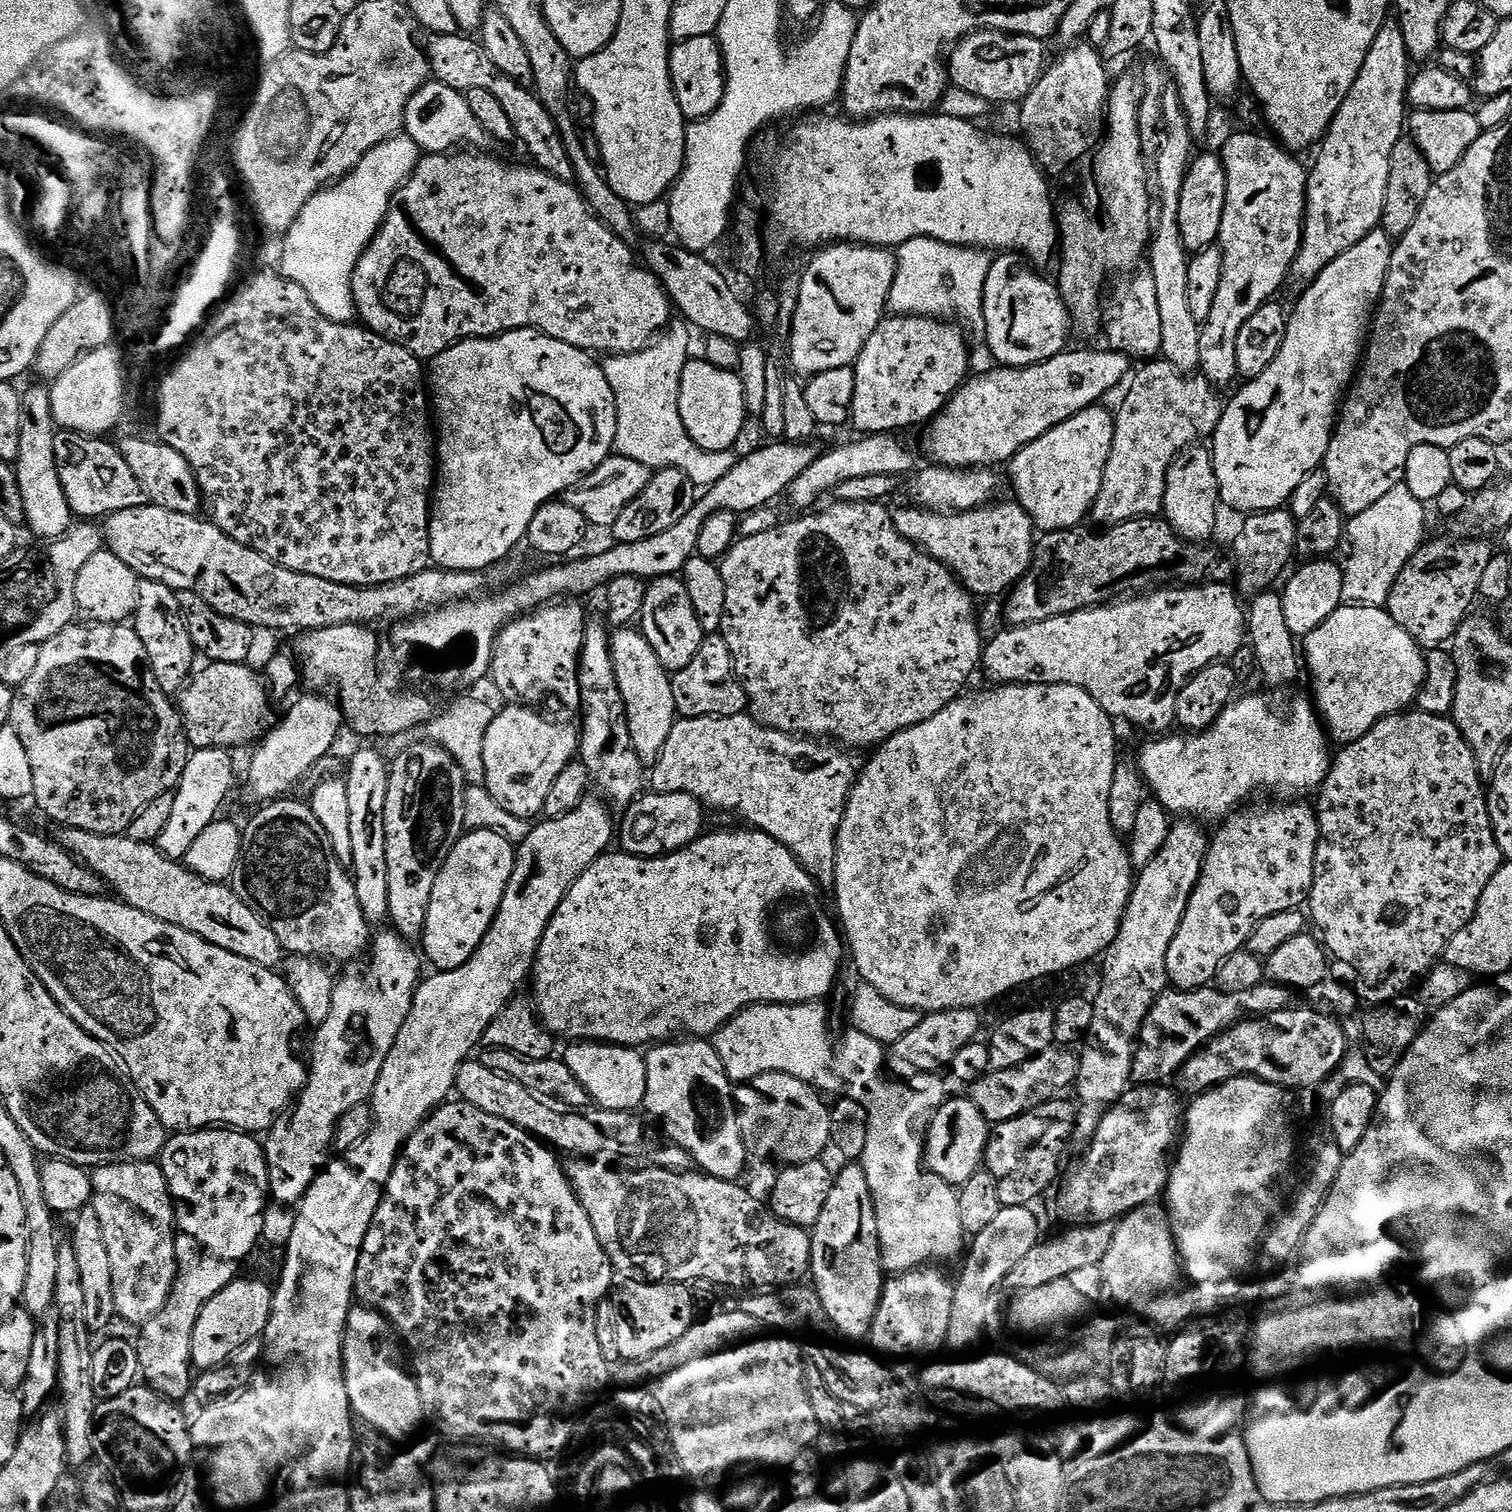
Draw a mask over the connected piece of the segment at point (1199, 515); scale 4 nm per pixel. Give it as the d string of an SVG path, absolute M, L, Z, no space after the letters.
M1203 443L1190 444L1170 462L1166 474L1166 494L1164 495L1163 519L1168 525L1183 538L1183 540L1194 540L1197 542L1208 542L1213 539L1212 531L1216 528L1216 511L1221 511L1222 501L1220 498L1220 487L1218 478L1214 474L1214 462L1211 451Z

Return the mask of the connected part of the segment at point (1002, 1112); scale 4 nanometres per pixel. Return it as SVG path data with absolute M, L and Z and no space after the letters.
M1053 1046L1018 1066L1010 1066L1008 1070L988 1071L972 1083L970 1098L974 1106L982 1110L989 1125L1010 1122L1010 1118L1018 1118L1018 1114L1028 1112L1067 1093L1064 1091L1067 1088L1069 1091L1076 1083L1079 1065L1080 1061L1075 1051L1064 1046Z

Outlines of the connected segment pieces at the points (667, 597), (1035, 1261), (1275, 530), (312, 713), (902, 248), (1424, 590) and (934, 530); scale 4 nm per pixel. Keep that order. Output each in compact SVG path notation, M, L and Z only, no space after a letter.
M659 576L648 584L638 628L650 646L654 646L658 662L662 662L662 666L672 674L681 672L694 662L694 654L698 654L706 635L698 622L698 614L694 614L694 602L690 602L690 594L686 594L683 579L676 576Z
M1089 1224L1072 1226L1069 1229L1069 1232L1064 1232L1053 1240L1041 1239L1034 1246L1034 1250L1022 1254L1022 1259L1014 1265L1014 1270L1006 1274L1003 1287L1009 1288L1012 1294L1019 1294L1046 1286L1046 1282L1058 1282L1058 1278L1099 1269L1102 1258L1106 1258L1106 1250L1110 1250L1110 1242L1114 1242L1113 1225Z
M1287 507L1273 508L1270 512L1257 512L1245 520L1248 521L1241 526L1230 552L1236 565L1239 595L1251 598L1260 595L1261 592L1269 591L1275 585L1272 583L1280 575L1281 577L1285 575L1284 567L1294 560L1298 521Z
M324 694L304 696L255 745L256 753L248 764L248 792L259 802L271 802L289 795L288 792L332 747L345 723L339 703Z
M919 236L899 245L895 254L896 273L888 295L889 313L955 318L961 325L972 327L977 334L983 333L983 284L993 262L987 251L959 248L957 244Z
M1452 536L1431 540L1421 544L1403 564L1386 605L1394 622L1424 650L1447 645L1460 629L1473 611L1472 603L1480 596L1482 573L1494 555L1493 549L1488 549L1480 540L1455 540Z
M989 502L967 510L933 510L911 506L893 511L891 517L902 538L945 564L973 597L996 598L999 592L1004 594L1015 588L1031 568L1032 550L1038 539L1030 514L1026 514L1021 504L996 503Z

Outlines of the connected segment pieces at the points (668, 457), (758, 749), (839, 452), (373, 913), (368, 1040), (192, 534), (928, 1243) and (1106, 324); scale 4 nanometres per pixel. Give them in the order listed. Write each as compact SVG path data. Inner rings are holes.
M673 319L647 348L625 356L608 356L602 367L606 382L610 382L610 390L614 390L618 418L615 451L653 470L682 470L682 474L686 474L697 489L703 490L722 479L729 470L734 470L738 456L732 450L702 450L702 446L698 446L690 434L686 434L686 426L682 426L678 398L682 370L690 359L688 347L692 344L691 335L693 333L683 319Z
M748 714L690 716L677 719L674 730L670 730L662 754L658 754L656 763L651 765L650 788L654 792L690 794L709 809L722 808L745 816L755 831L765 832L790 850L817 885L827 890L836 882L836 835L858 775L858 763L851 755L855 756L839 743L779 732Z
M868 434L856 439L860 440L854 441L853 444L840 444L829 452L828 449L821 451L819 458L806 466L806 470L802 470L798 478L794 478L786 493L786 500L796 508L804 508L800 510L808 510L819 496L827 497L834 490L834 486L842 486L842 482L850 482L850 478L867 478L869 474L903 477L904 472L911 473L917 467L911 446L900 440L904 438L899 435Z
M360 748L352 756L352 761L348 764L348 773L346 773L346 795L350 801L350 839L354 854L350 865L350 875L352 881L356 883L356 893L358 902L362 906L362 914L367 918L369 925L380 926L376 924L385 923L388 920L388 911L390 910L390 874L386 870L386 822L384 821L384 811L386 810L386 790L388 789L388 774L390 771L389 761L383 760L372 748Z
M392 930L388 932L380 932L371 937L370 951L367 953L366 961L368 960L368 969L365 972L348 972L343 977L342 975L337 979L334 986L334 998L330 1002L330 1014L326 1017L326 1022L319 1025L315 1029L316 1041L312 1044L312 1064L310 1060L310 1067L308 1068L308 1081L304 1083L304 1088L301 1090L299 1096L296 1097L294 1103L287 1110L280 1113L273 1122L272 1127L268 1129L266 1135L263 1137L262 1143L264 1145L264 1153L266 1154L266 1166L268 1167L268 1190L273 1201L276 1200L280 1204L292 1204L292 1206L299 1205L300 1201L310 1190L310 1186L319 1178L320 1173L328 1167L330 1163L330 1155L334 1148L334 1141L336 1139L336 1123L342 1118L342 1114L346 1114L346 1110L354 1110L354 1106L359 1104L368 1104L372 1099L372 1091L378 1082L378 1074L382 1074L382 1065L386 1063L386 1058L390 1055L390 1050L394 1046L394 1042L398 1038L398 1030L402 1030L404 1019L410 1014L410 1006L412 999L416 993L416 986L422 979L420 973L420 960L422 964L422 956L419 951L407 952L405 947L406 941L399 932ZM392 943L384 952L384 944Z
M146 502L107 517L102 524L104 542L107 551L122 558L141 580L162 582L176 593L190 590L218 610L218 614L250 624L253 629L273 628L291 634L343 624L376 626L379 620L403 622L452 600L479 597L487 593L484 592L487 588L495 589L505 583L503 567L493 566L482 572L429 570L378 586L355 588L314 578L314 574L286 570L270 558L234 542L211 519L200 518L190 512L166 510Z
M863 982L857 985L852 992L852 1024L860 1032L846 1033L836 1045L832 1045L828 1008L824 1002L753 1004L743 1008L733 1020L726 1021L716 1032L714 1043L718 1058L722 1058L722 1066L733 1085L746 1084L764 1072L781 1072L797 1076L821 1093L840 1092L836 1094L864 1107L868 1115L868 1137L866 1150L860 1156L859 1163L864 1166L866 1182L870 1182L870 1194L874 1198L880 1264L888 1274L909 1272L912 1268L940 1262L936 1260L952 1260L966 1248L966 1233L958 1218L958 1202L954 1198L953 1185L938 1178L938 1174L929 1172L924 1163L924 1140L928 1137L928 1127L932 1115L944 1104L946 1093L943 1082L939 1080L941 1077L936 1074L915 1076L907 1082L886 1075L885 1046L898 1042L898 1038L906 1038L906 1034L918 1026L922 1013L916 1008L890 1002L890 998L878 994L874 986Z
M1140 270L1135 273L1125 284L1120 284L1112 292L1112 297L1107 297L1106 307L1102 312L1102 333L1108 339L1107 347L1113 352L1121 352L1136 362L1151 362L1160 356L1162 350L1162 318L1158 307L1158 289L1154 283L1151 271Z

